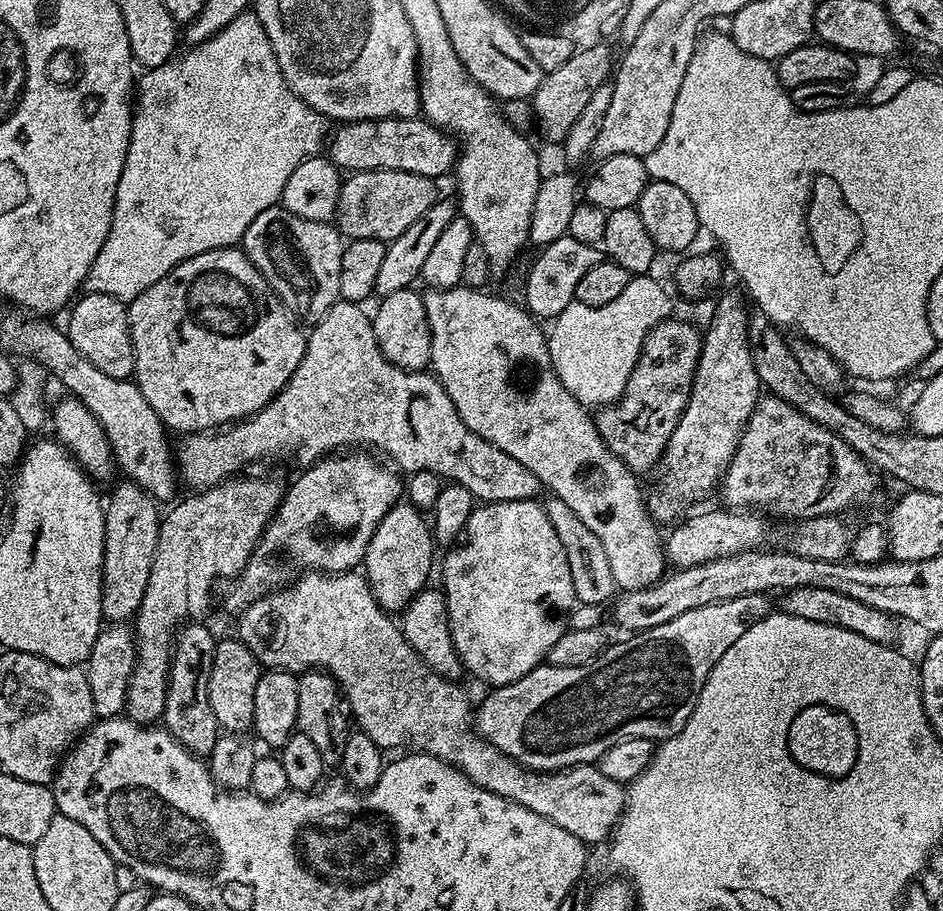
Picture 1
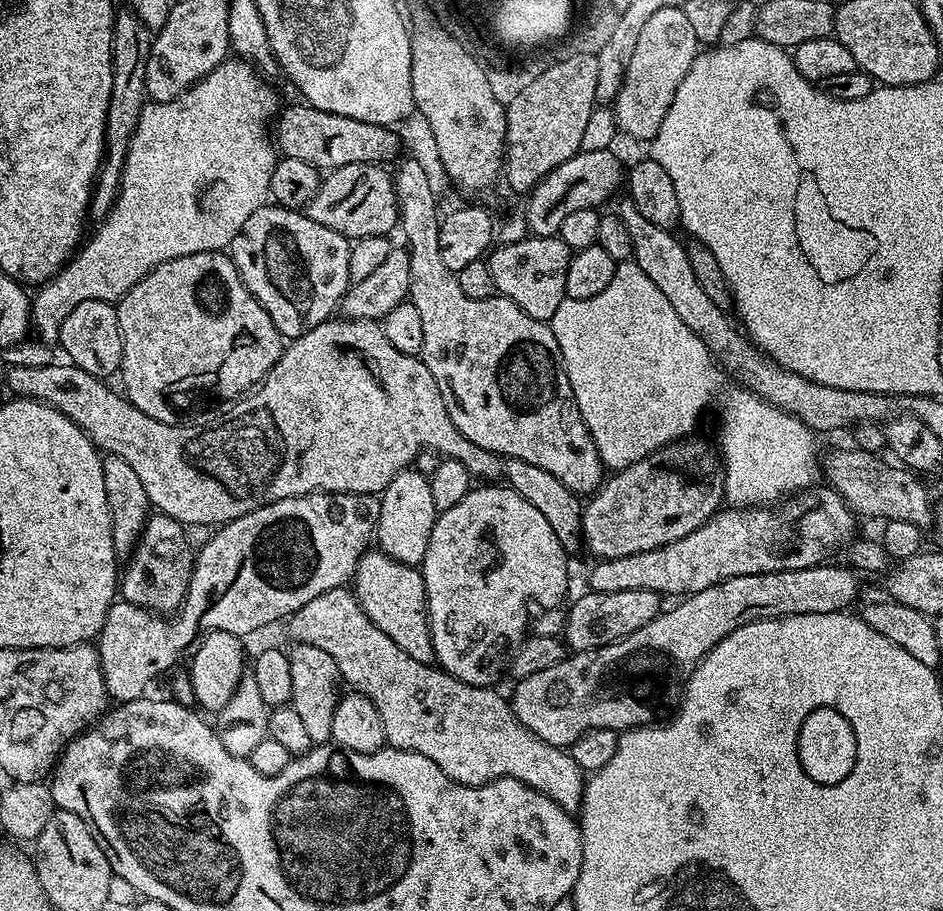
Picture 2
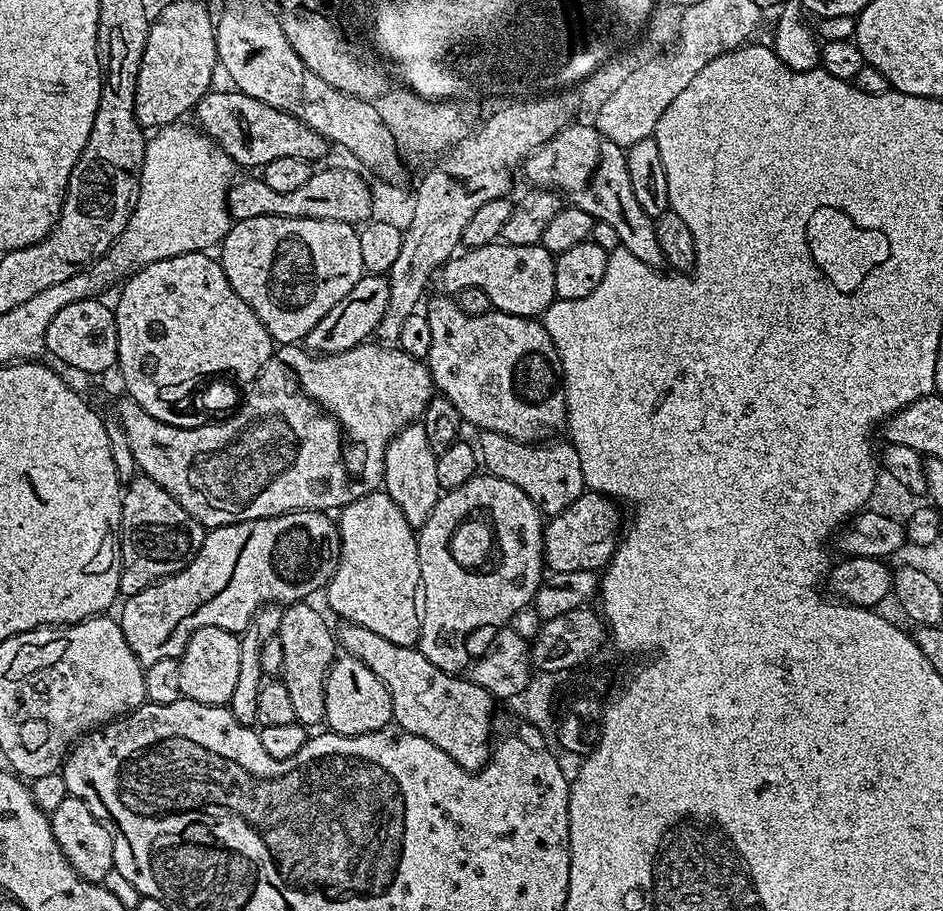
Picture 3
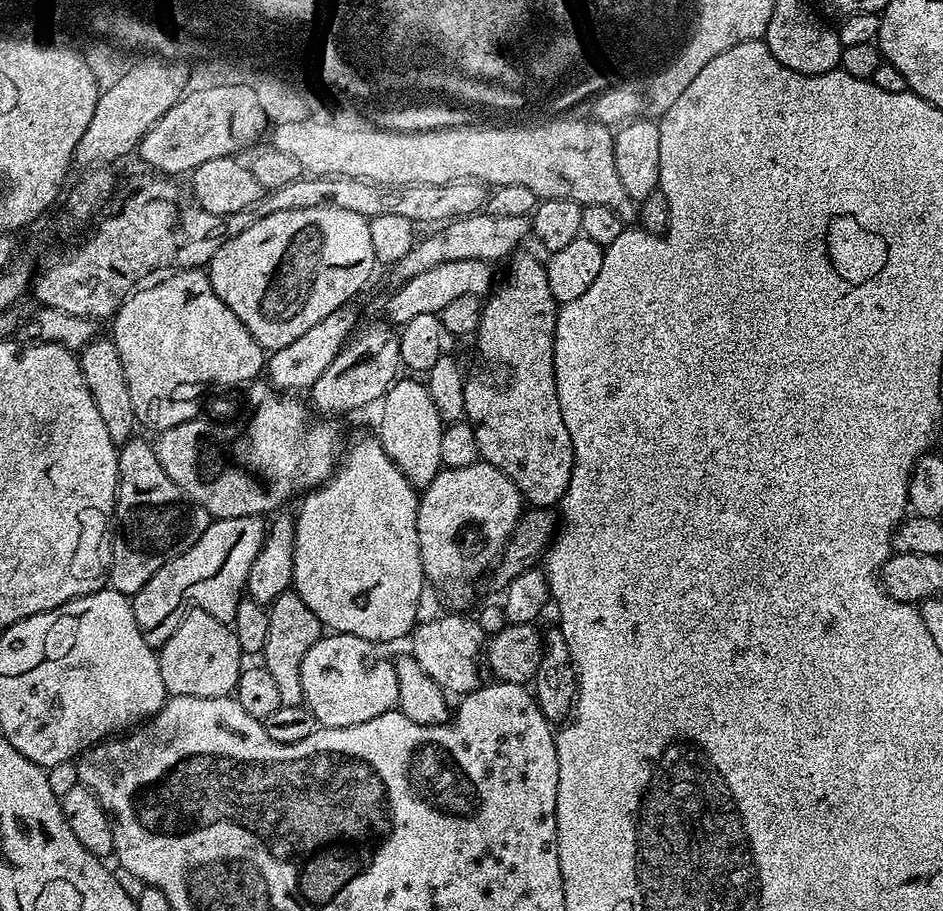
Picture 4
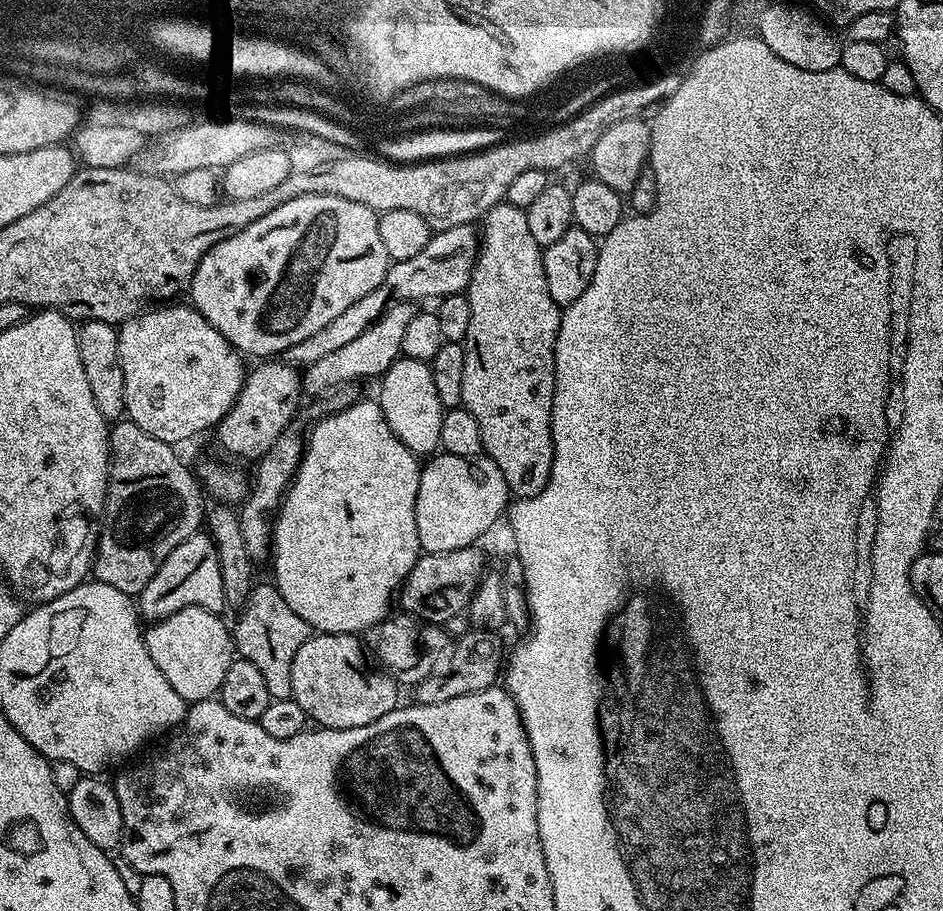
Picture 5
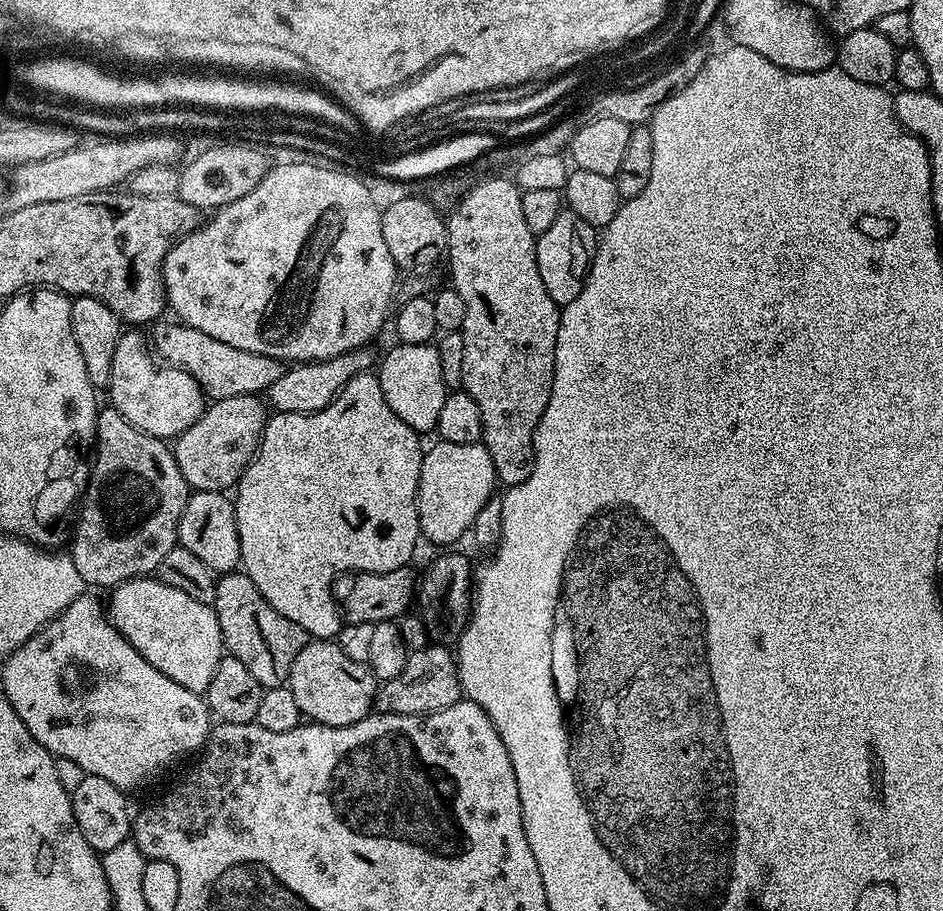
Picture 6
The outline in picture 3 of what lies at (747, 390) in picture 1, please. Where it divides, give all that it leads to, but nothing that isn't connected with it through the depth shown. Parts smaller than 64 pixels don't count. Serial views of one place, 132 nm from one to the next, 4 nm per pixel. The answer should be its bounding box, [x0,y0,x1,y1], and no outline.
[542,490,622,572]

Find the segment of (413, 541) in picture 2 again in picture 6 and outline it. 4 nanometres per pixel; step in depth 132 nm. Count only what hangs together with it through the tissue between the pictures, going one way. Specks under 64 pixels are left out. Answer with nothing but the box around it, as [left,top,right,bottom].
[378,343,449,434]

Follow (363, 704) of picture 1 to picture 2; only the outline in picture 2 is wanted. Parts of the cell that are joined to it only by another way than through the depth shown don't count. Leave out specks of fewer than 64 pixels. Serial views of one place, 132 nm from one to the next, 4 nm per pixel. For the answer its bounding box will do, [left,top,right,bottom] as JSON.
[287,587,586,814]

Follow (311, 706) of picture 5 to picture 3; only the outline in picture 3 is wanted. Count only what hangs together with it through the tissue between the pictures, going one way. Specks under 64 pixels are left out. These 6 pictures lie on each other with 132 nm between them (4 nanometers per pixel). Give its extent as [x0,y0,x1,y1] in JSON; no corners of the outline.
[326,654,393,736]

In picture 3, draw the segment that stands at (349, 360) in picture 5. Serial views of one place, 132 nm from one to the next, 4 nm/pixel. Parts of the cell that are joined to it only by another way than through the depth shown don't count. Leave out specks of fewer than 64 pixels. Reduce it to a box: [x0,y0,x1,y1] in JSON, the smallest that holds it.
[438,242,556,318]

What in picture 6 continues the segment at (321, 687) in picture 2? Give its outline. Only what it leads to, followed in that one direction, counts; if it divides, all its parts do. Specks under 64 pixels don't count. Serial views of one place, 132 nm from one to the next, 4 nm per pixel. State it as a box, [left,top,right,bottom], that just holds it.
[211,570,309,689]

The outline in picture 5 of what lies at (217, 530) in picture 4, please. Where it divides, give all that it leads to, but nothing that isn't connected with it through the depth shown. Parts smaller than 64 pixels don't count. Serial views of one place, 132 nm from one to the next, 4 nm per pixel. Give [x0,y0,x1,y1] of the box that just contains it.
[138,534,226,622]

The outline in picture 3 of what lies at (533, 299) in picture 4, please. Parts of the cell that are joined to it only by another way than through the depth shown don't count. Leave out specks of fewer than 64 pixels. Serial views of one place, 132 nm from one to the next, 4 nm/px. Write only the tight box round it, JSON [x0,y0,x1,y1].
[478,431,585,514]

